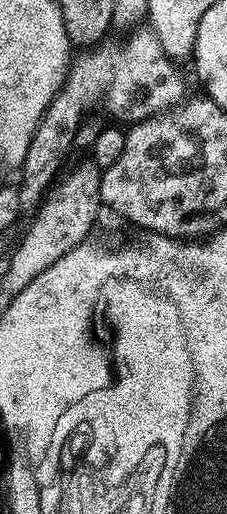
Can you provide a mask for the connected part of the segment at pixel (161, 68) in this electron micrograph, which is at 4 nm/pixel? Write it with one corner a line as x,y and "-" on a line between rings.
138,29
130,33
125,41
122,46
98,45
72,59
69,75
65,77
55,100
51,100
47,112
43,112
35,128
35,136
31,136
27,156
23,156
19,167
21,182
17,191
22,211
36,211
44,201
55,179
62,173
61,165
69,150
74,149
73,137
81,119
97,108
101,101
105,101
106,108
113,114
119,113
125,106
126,123
132,124
171,110
186,97
185,82
177,71
178,63
165,55
152,29

